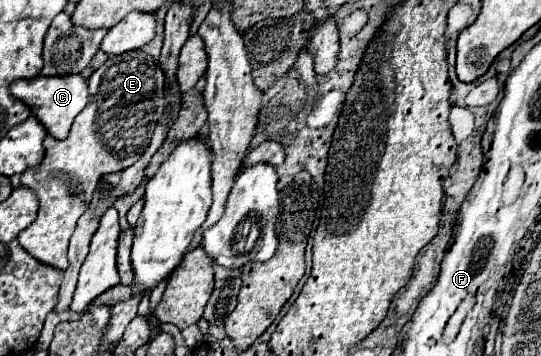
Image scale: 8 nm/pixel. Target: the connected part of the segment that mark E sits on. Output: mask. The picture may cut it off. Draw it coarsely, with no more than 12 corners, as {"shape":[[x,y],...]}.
{"shape":[[142,50],[108,58],[68,138],[20,178],[40,210],[18,236],[68,268],[98,180],[132,166],[164,112]]}

